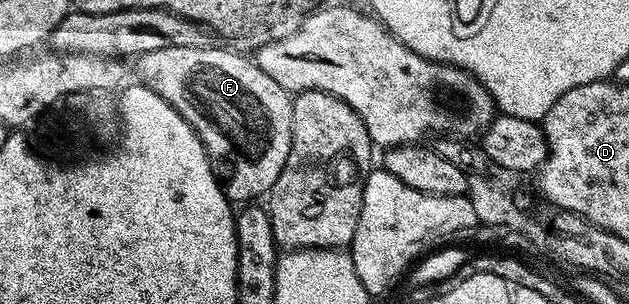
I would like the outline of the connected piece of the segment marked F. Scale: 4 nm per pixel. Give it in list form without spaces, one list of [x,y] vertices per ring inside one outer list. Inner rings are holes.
[[[163,47],[159,51],[142,53],[139,58],[139,81],[155,91],[155,95],[171,103],[171,107],[175,107],[175,111],[179,111],[179,115],[187,119],[187,123],[199,135],[209,162],[213,164],[213,171],[217,174],[217,180],[221,182],[230,202],[253,203],[268,194],[287,163],[287,155],[291,151],[293,97],[283,87],[279,87],[279,83],[275,83],[275,79],[271,79],[267,71],[261,70],[256,60],[249,58],[248,61],[244,52],[234,51],[229,47],[221,48],[225,49]]]

